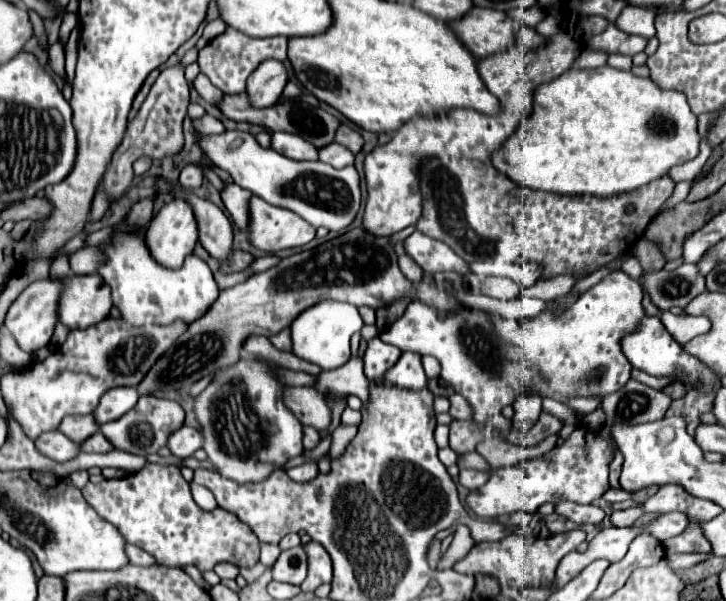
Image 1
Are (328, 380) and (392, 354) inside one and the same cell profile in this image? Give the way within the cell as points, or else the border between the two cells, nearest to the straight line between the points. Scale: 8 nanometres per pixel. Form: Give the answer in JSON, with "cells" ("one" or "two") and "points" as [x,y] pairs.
{"cells":"two","points":[[363,358],[363,361],[365,363],[365,375],[367,376],[367,379],[370,380],[370,382]]}

